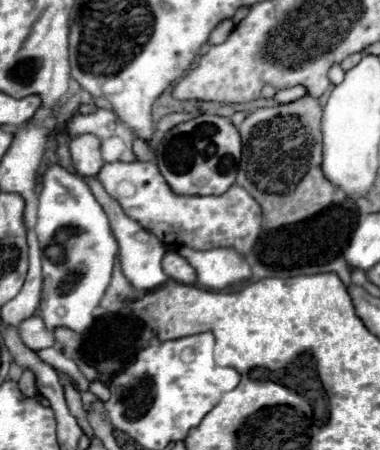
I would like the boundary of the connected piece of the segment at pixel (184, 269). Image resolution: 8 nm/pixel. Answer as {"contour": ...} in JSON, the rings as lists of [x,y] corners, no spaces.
{"contour":[[[168,251],[164,255],[164,273],[178,283],[196,283],[196,269],[176,251]]]}

